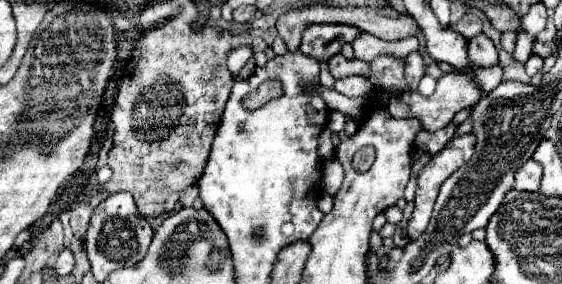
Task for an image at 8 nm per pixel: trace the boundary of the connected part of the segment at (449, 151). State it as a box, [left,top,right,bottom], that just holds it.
[407,133,475,241]

